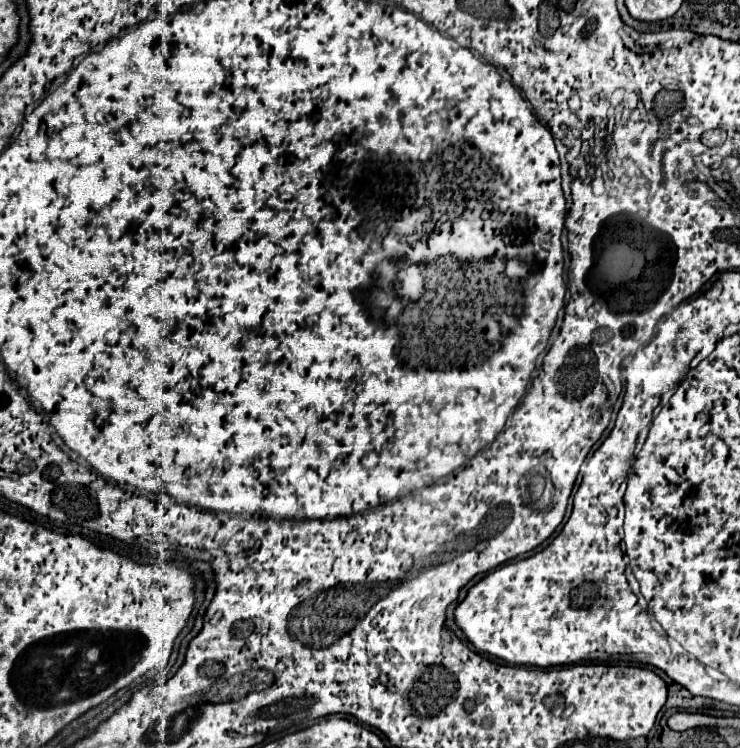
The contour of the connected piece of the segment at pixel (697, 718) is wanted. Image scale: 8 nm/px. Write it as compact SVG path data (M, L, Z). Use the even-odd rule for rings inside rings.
M678 712L672 714L668 718L668 726L672 730L684 732L688 728L696 728L696 726L712 726L712 718L710 716L702 716L702 714L686 714L686 712Z

